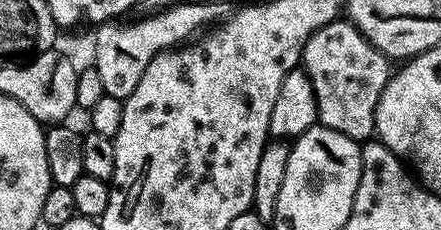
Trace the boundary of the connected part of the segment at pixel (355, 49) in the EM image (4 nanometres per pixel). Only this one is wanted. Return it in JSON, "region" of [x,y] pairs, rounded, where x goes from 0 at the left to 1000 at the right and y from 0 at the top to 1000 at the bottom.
{"region":[[[766,83],[723,117],[696,170],[692,217],[683,230],[680,278],[710,365],[719,522],[744,561],[769,570],[803,604],[837,604],[848,591],[846,504],[868,378],[887,330],[884,252],[871,248],[848,196],[800,113],[789,83]]]}

